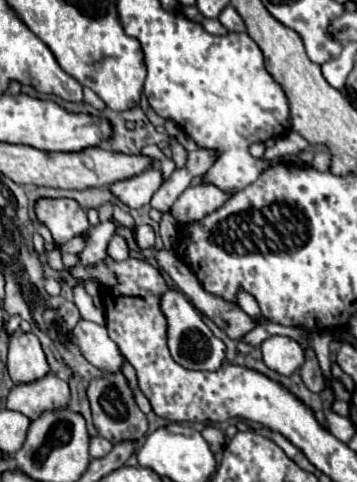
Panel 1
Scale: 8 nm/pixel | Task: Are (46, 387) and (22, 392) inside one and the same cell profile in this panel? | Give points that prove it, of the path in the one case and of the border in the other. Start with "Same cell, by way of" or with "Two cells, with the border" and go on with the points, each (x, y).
Same cell, by way of (35, 387)

